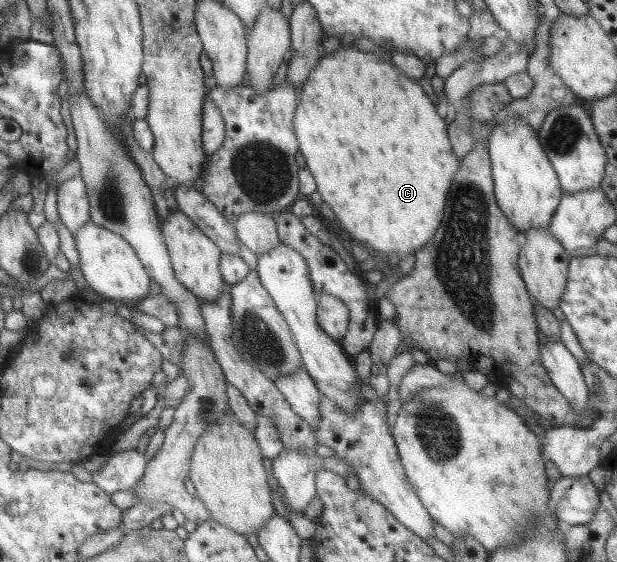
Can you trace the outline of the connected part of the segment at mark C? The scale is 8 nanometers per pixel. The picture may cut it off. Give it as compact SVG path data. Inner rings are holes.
M349 46L348 48L340 47L332 54L322 53L298 90L299 99L294 109L293 130L299 151L303 155L305 168L314 178L315 191L320 194L322 201L330 207L335 219L339 221L352 239L357 239L356 243L361 244L371 253L386 256L398 255L400 259L405 255L412 255L424 247L432 239L436 228L443 219L447 189L454 179L456 170L460 167L461 159L459 160L451 150L452 146L447 136L447 125L437 115L435 106L424 94L421 86L416 84L416 80L400 73L390 61L384 63L383 60L379 60L370 52L363 53Z

